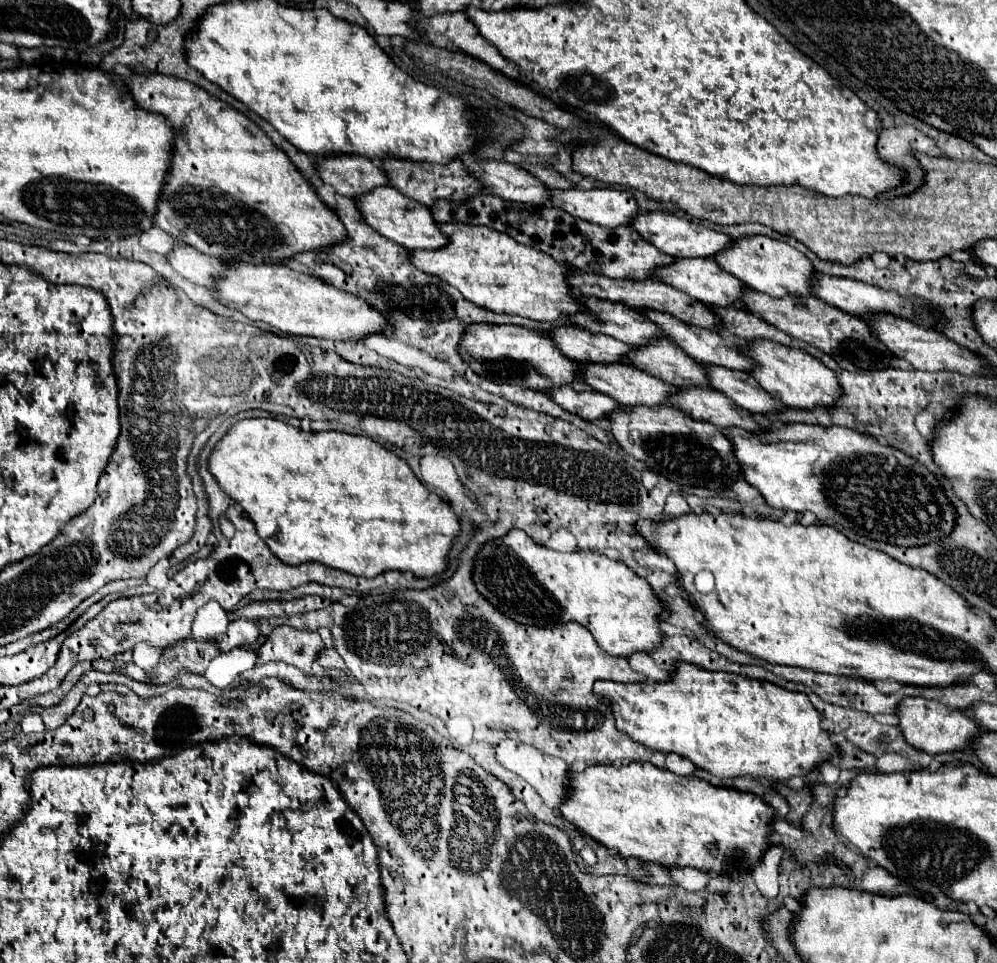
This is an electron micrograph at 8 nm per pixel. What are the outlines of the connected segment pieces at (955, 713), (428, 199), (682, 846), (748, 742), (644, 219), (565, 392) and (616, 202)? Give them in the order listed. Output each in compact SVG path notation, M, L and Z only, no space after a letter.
M907 696L897 704L895 716L899 718L899 730L903 732L903 738L907 744L913 744L913 748L923 750L927 754L939 754L939 752L955 752L961 748L967 748L967 740L977 736L981 728L965 716L961 710L951 710L941 702L925 700L917 696Z
M387 156L383 158L383 172L387 174L389 186L397 188L403 196L409 196L425 206L431 206L435 200L439 198L447 198L447 200L467 200L471 196L475 196L483 186L471 178L463 166L463 162L459 158L451 160L449 164L419 164L413 160L405 160L405 158L395 158L395 156Z
M631 762L627 766L607 766L607 764L595 764L595 766L587 766L585 770L569 770L569 790L567 790L567 798L559 804L559 814L571 822L581 834L593 838L597 844L605 846L605 848L613 848L617 850L619 856L623 858L639 858L641 862L657 862L663 866L693 866L699 870L711 870L717 874L729 874L731 872L731 864L733 864L733 874L743 874L743 872L751 872L751 866L755 864L755 860L759 860L763 856L763 852L769 848L765 842L765 836L769 834L769 824L773 820L773 810L757 796L747 794L747 792L739 792L733 788L719 788L713 786L705 780L699 780L695 776L677 776L669 770L663 768L655 768L653 764L643 764L643 762Z
M677 662L671 680L633 684L597 680L593 692L595 696L609 700L619 732L651 750L675 752L689 758L697 768L719 778L765 776L773 780L787 780L793 776L805 776L819 762L825 762L831 754L837 754L829 734L819 726L821 714L813 708L807 694L779 688L767 680L753 680L727 672L709 672L695 664Z
M639 212L639 220L635 220L635 224L631 224L629 228L635 228L639 232L639 236L643 236L643 240L647 240L661 252L675 256L675 258L679 258L679 256L681 258L707 258L707 256L711 258L715 252L719 252L723 246L727 246L731 242L731 238L727 238L721 232L715 232L711 228L705 228L697 222L679 218L669 212Z
M571 382L563 388L551 388L551 392L545 392L553 402L557 402L563 410L581 416L583 420L597 420L611 414L617 404L613 398L595 392L587 384Z
M609 188L555 190L555 200L551 200L549 206L607 228L629 224L639 212L631 192L617 192Z

